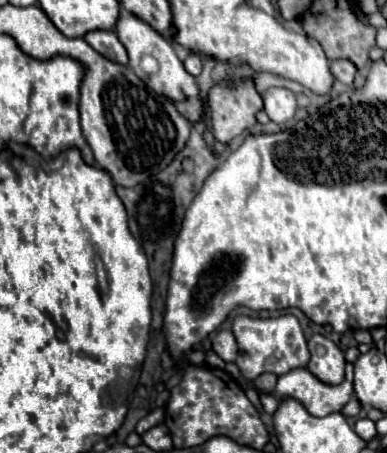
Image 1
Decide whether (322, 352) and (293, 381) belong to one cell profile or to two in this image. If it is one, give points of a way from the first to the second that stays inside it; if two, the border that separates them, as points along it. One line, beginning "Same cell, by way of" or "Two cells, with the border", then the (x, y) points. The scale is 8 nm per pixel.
Two cells, with the border (307, 367), (320, 382), (337, 386), (345, 379), (345, 365), (347, 362)

